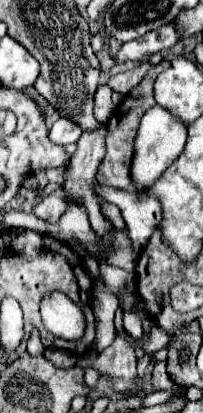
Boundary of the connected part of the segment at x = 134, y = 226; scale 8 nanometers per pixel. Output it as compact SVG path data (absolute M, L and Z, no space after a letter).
M100 185L96 187L96 193L100 199L120 207L122 217L124 217L126 227L128 227L128 237L132 241L132 249L138 255L144 249L144 245L148 243L152 231L162 221L160 201L156 197L150 197L150 195L136 197L132 191L100 187Z

